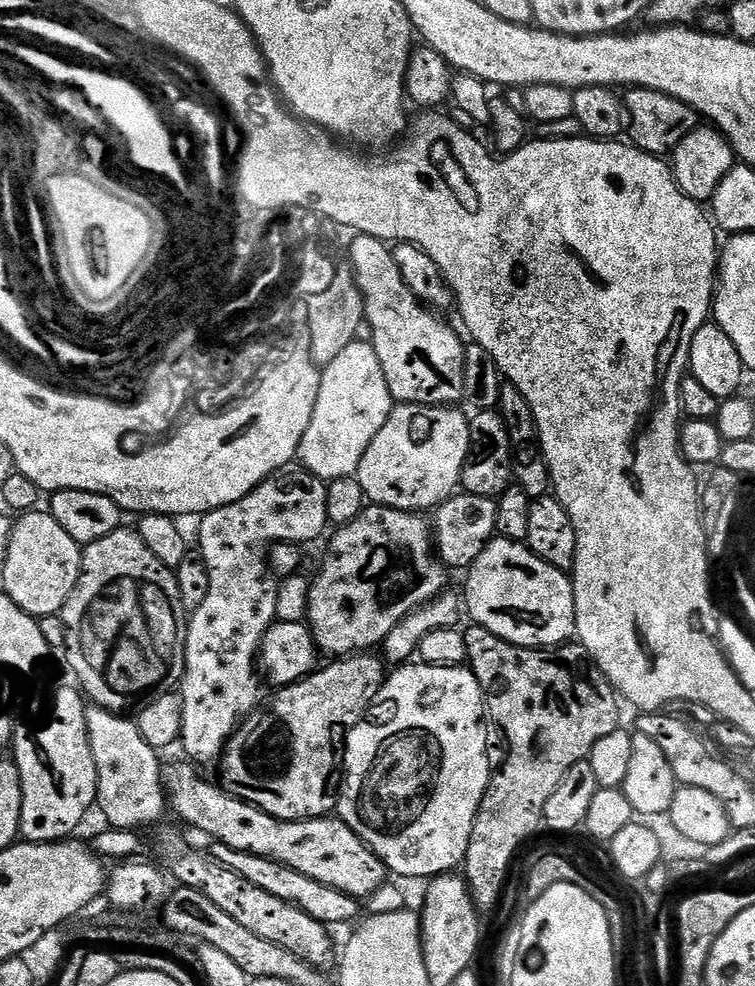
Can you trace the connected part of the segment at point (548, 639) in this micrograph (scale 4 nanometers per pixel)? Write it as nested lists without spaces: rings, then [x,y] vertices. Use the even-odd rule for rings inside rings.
[[[493,538],[486,550],[478,554],[471,568],[467,569],[466,576],[468,581],[464,584],[462,596],[466,601],[467,615],[469,612],[479,627],[490,630],[498,638],[519,648],[556,650],[576,636],[576,607],[569,573],[542,562],[542,558],[535,556],[523,543]]]

